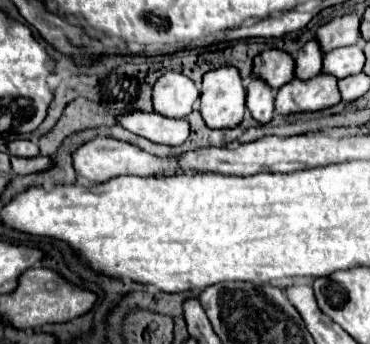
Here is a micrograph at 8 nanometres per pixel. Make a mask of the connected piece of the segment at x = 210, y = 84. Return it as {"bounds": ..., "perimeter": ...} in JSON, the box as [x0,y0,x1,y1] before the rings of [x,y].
{"bounds":[201,67,245,129],"perimeter":[[[219,67],[205,73],[201,87],[201,115],[211,129],[235,127],[245,115],[245,89],[239,69]]]}

